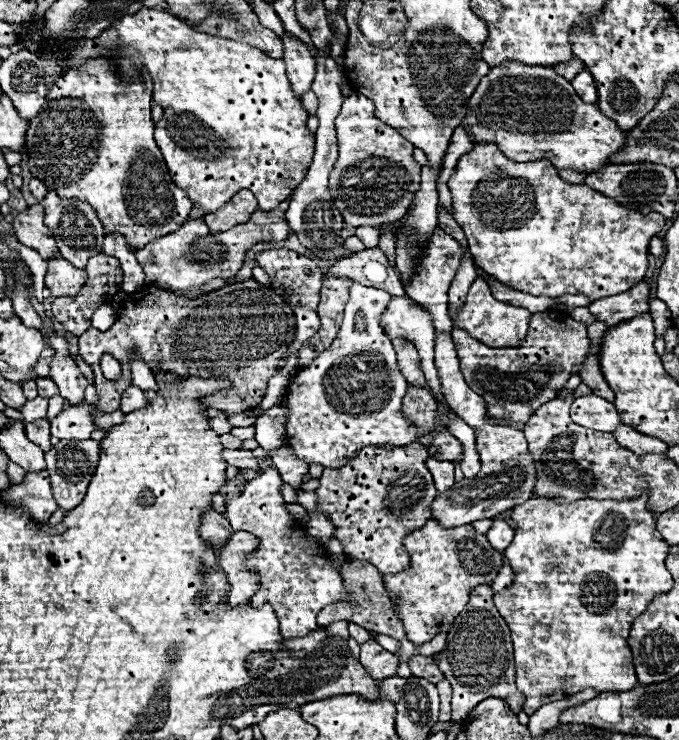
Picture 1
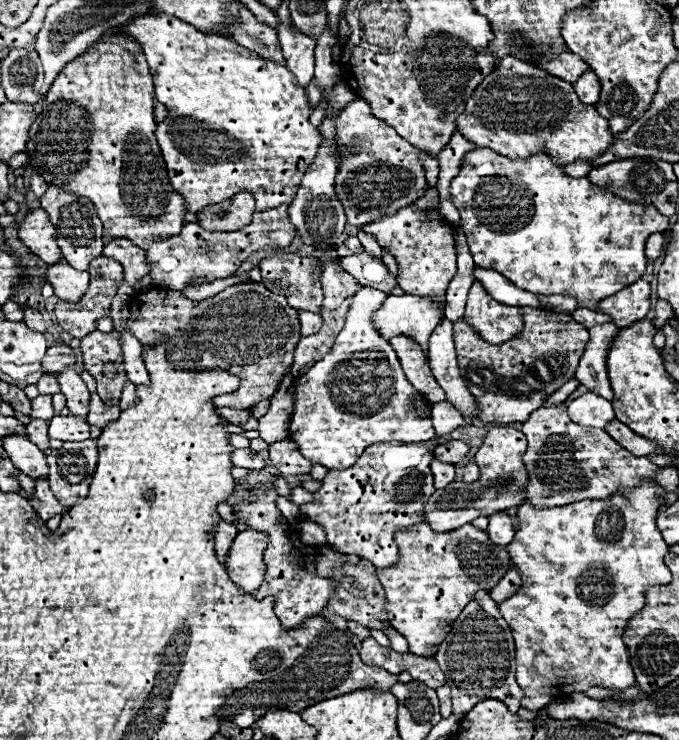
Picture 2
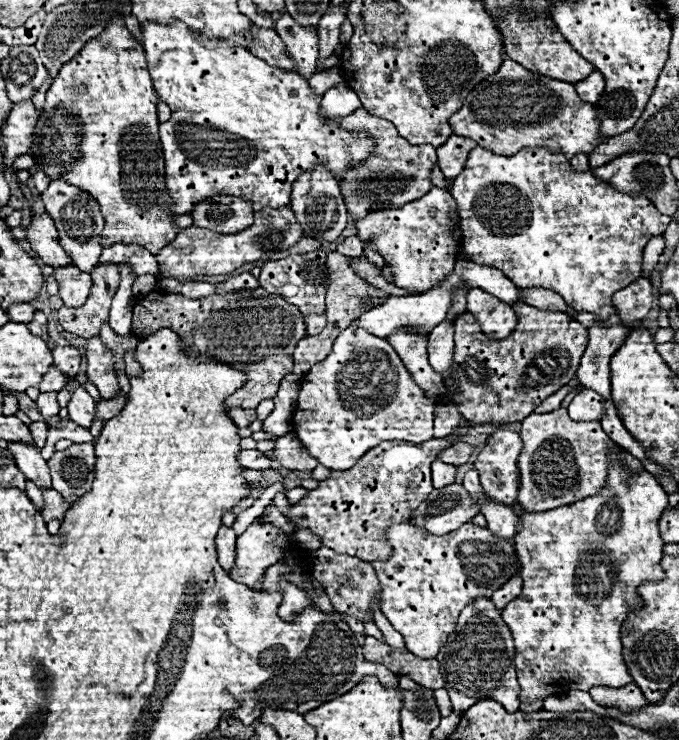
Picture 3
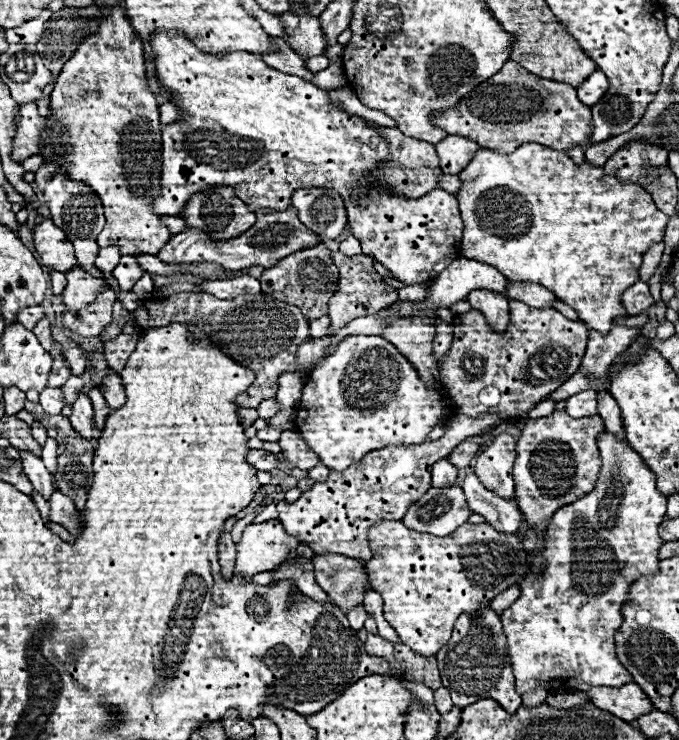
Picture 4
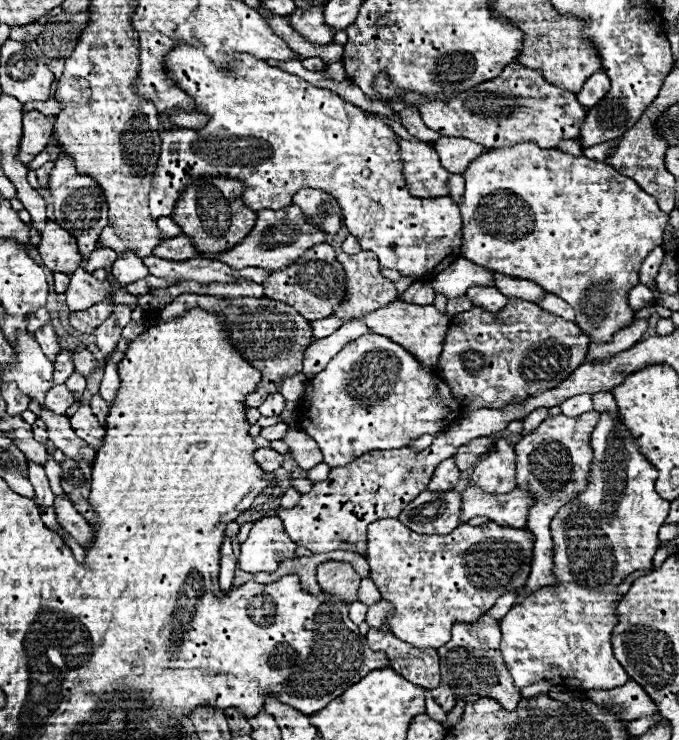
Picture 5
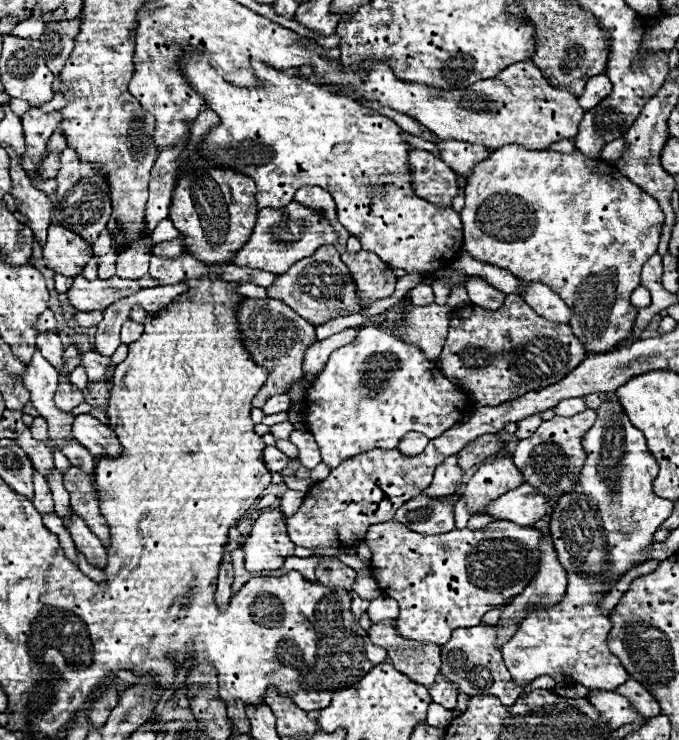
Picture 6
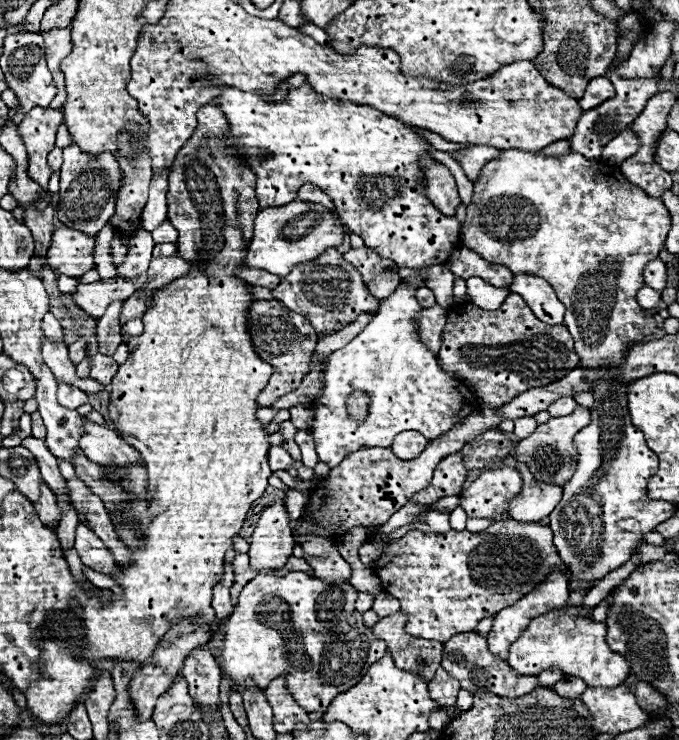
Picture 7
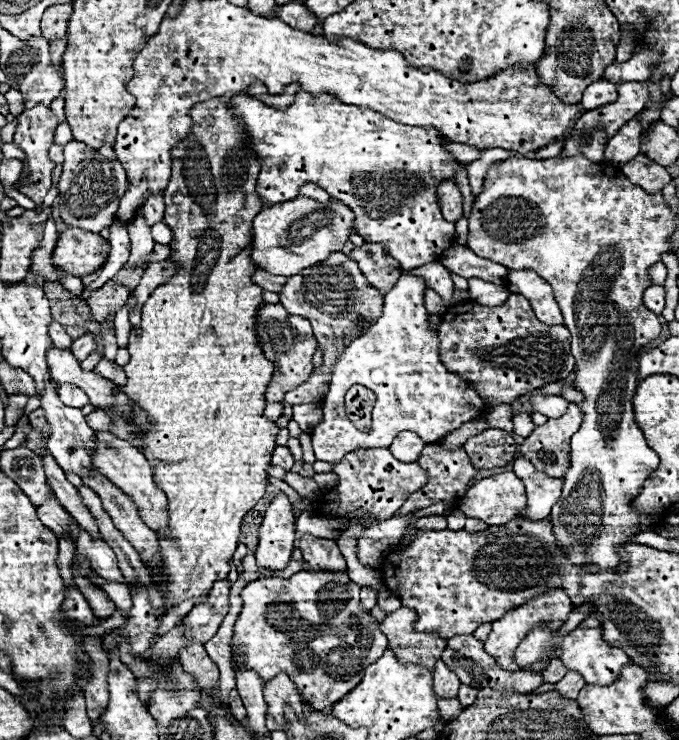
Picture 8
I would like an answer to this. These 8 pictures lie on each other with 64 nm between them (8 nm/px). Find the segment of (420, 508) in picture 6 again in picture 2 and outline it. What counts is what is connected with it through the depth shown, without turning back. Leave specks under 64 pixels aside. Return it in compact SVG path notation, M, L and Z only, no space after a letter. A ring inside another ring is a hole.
M500 426L490 428L486 432L480 450L474 456L480 469L478 482L474 484L454 482L444 490L436 490L426 502L424 522L428 522L436 532L448 532L472 522L480 514L490 516L494 514L494 510L520 506L526 500L524 486L528 486L528 474L524 470L524 460L522 460L524 450L526 450L526 438L522 432L514 428L500 428Z

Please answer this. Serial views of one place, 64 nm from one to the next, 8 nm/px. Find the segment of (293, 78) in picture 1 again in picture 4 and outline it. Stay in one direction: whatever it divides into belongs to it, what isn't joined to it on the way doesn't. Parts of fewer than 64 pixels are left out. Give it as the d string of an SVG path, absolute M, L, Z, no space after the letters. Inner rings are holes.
M284 12L280 16L284 32L288 34L290 46L300 58L306 62L312 56L320 56L326 48L324 34L318 18L298 18L292 12Z

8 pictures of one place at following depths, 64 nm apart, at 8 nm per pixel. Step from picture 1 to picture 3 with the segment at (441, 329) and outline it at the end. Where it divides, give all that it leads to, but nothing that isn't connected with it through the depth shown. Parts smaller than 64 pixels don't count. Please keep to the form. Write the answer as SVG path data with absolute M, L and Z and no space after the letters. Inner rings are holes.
M432 188L418 200L408 202L402 208L382 208L368 214L368 218L354 222L358 238L372 242L382 258L390 262L394 272L394 284L408 292L428 292L436 284L444 282L452 274L462 230L458 220L452 220L448 212L456 212L456 202L444 188Z

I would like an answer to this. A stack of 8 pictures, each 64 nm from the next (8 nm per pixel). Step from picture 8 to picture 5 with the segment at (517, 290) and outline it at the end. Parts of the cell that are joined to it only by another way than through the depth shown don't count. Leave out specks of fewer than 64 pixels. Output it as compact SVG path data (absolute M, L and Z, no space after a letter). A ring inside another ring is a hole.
M546 294L544 300L538 302L538 306L540 306L542 310L548 310L548 312L556 314L556 316L562 316L564 320L574 320L574 318L576 318L574 310L572 310L562 298L558 298L558 296L554 296L554 294Z

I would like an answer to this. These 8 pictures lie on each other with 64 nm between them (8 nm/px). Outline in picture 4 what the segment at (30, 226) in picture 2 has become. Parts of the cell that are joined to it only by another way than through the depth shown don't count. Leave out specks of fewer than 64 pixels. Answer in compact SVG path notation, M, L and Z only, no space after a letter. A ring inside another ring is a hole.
M42 218L34 226L34 246L42 264L50 270L68 272L76 266L72 244L68 244L64 232L50 218Z

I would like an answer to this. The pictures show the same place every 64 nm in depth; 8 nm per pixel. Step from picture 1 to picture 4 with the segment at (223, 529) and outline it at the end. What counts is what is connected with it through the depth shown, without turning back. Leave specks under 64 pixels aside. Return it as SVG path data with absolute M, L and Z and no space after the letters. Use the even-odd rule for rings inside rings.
M222 532L220 534L220 566L222 566L222 576L224 578L232 578L232 570L234 570L234 562L236 562L236 544L232 540L230 532Z

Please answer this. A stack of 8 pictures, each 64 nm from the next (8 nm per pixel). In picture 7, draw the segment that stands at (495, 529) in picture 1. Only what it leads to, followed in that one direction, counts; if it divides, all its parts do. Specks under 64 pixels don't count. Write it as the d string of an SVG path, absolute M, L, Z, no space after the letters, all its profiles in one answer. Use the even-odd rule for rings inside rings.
M518 464L516 468L524 474L524 488L508 502L506 516L518 522L538 522L546 518L560 502L562 488L536 482L524 464ZM458 506L456 510L452 510L452 514L450 514L450 524L452 524L452 530L464 530L466 528L466 520L468 520L468 516L466 516L466 512Z

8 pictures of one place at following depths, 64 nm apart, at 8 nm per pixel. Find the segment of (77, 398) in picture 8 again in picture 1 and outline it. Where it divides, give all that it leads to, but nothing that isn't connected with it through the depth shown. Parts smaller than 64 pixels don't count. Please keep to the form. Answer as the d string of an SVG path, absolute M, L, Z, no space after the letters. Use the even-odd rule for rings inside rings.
M34 398L34 400L28 400L24 406L22 406L22 420L24 422L34 422L34 420L40 420L40 418L46 418L46 412L48 412L48 400L46 398Z

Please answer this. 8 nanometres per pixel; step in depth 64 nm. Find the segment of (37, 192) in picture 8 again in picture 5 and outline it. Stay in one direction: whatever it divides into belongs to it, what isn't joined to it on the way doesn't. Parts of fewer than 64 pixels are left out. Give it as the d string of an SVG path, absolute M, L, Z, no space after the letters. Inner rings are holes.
M38 110L24 112L24 132L22 132L16 160L20 160L22 164L32 162L34 156L38 156L50 142L52 124L54 124L54 116L46 118Z

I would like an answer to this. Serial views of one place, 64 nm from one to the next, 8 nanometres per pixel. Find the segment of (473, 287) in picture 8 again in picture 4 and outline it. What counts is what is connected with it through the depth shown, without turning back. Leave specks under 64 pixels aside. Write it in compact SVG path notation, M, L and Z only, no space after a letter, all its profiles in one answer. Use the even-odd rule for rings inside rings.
M472 290L466 300L472 304L474 310L480 310L492 330L498 330L500 334L506 332L510 324L510 312L508 312L508 300L500 294L494 294L490 290Z

